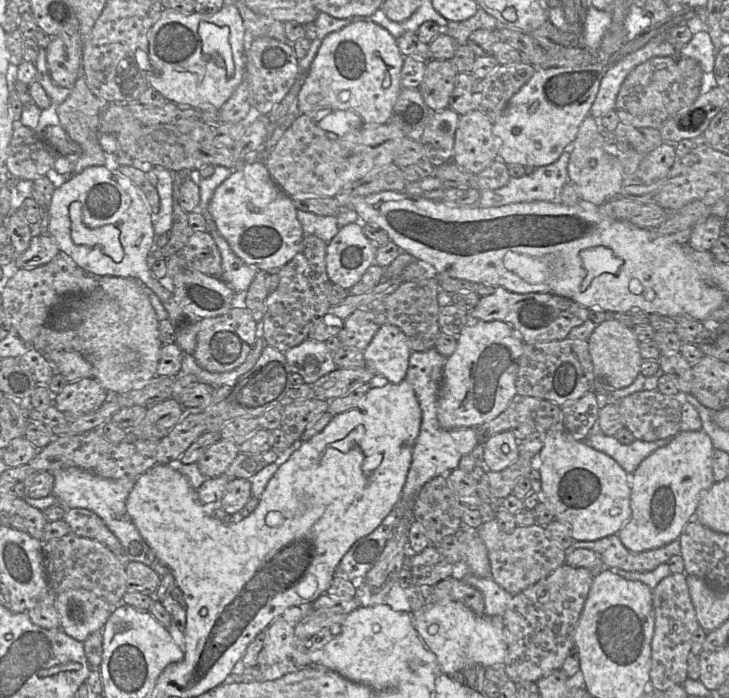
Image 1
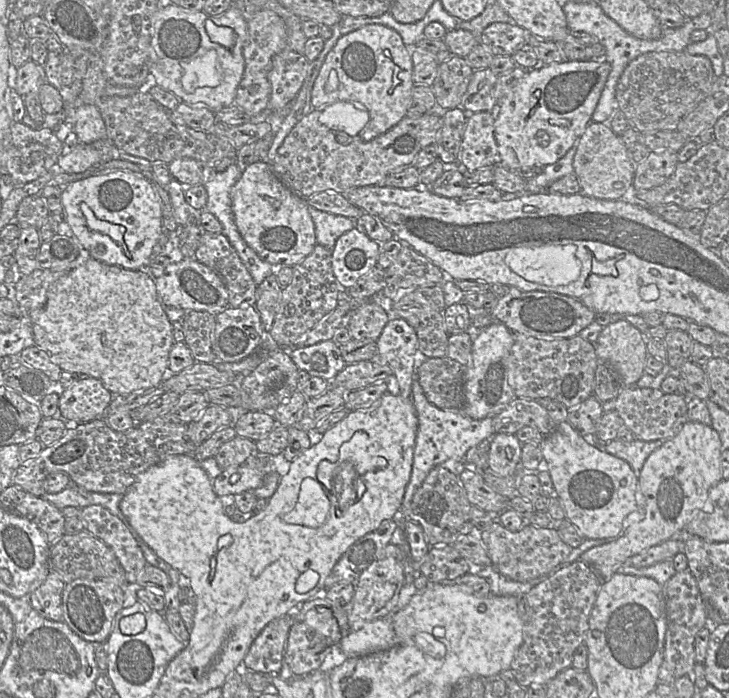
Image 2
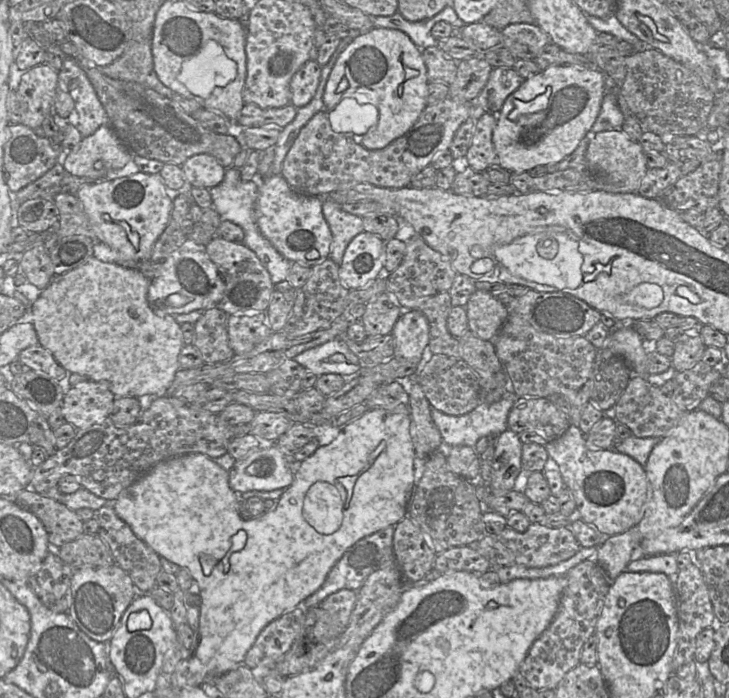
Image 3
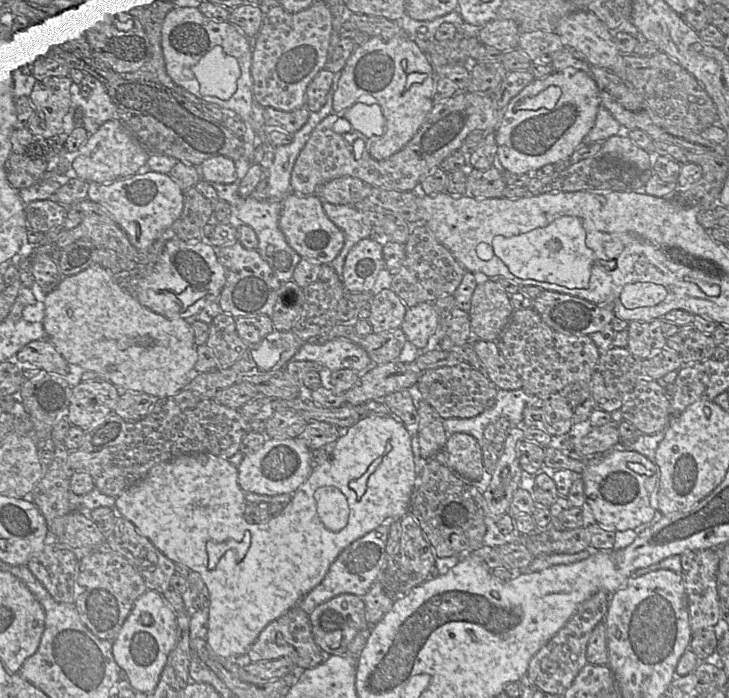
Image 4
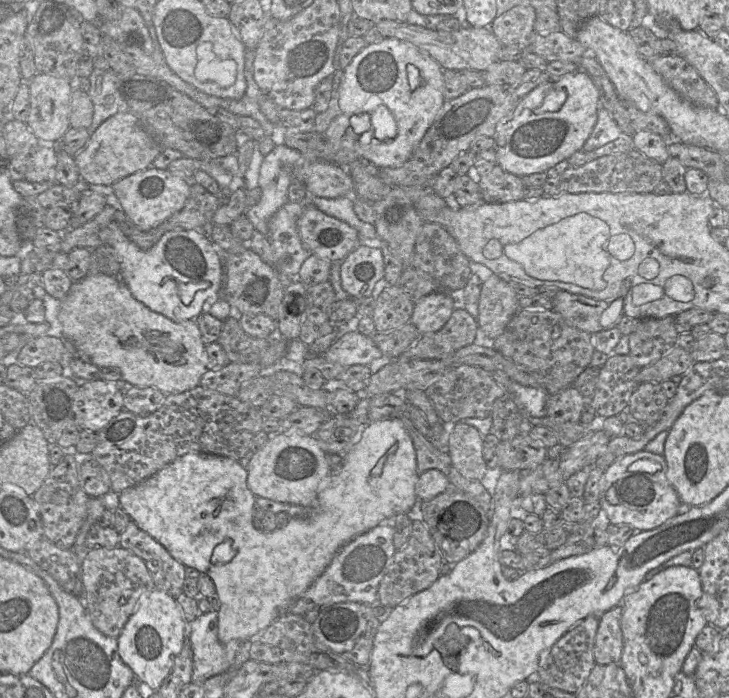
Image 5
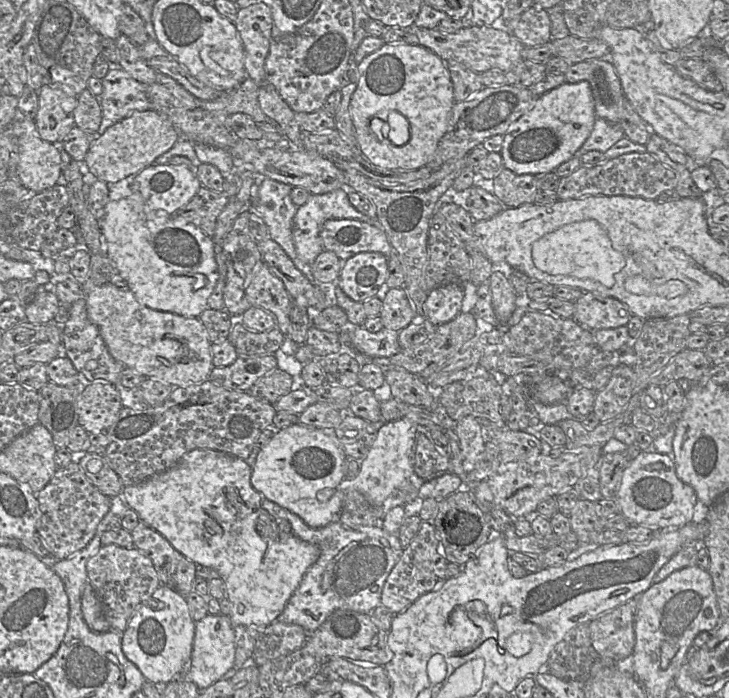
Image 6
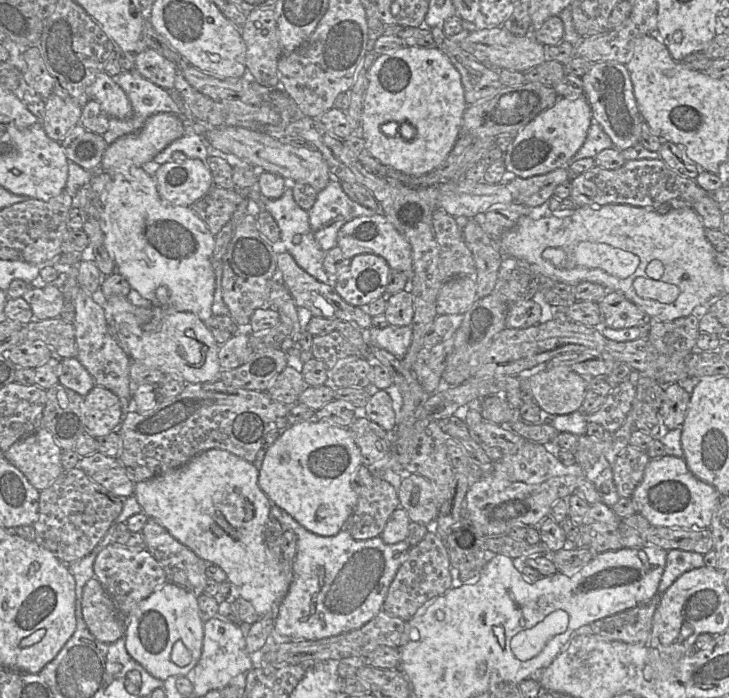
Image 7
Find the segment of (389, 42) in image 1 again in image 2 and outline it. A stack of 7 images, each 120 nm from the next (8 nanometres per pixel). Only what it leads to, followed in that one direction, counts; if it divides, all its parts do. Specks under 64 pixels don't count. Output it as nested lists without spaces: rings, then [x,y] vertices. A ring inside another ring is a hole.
[[[368,24],[339,38],[326,59],[314,82],[311,92],[313,108],[326,107],[345,101],[367,110],[369,122],[358,137],[363,141],[388,131],[403,119],[411,105],[413,62],[412,48],[406,46],[401,36],[393,29]]]

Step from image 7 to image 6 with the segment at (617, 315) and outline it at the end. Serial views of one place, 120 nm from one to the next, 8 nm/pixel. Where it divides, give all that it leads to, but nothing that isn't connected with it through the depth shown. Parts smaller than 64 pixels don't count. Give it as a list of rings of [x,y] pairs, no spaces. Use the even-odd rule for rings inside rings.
[[[585,292],[575,301],[574,319],[589,330],[626,326],[632,318],[629,307],[612,297]]]

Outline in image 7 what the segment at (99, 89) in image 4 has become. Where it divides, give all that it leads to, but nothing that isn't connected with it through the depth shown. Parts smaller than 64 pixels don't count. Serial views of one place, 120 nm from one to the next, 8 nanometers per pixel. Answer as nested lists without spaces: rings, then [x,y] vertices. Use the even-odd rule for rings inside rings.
[[[136,70],[121,71],[112,79],[125,92],[133,114],[128,119],[110,117],[109,128],[102,135],[108,145],[122,136],[141,130],[152,115],[171,113],[180,117],[179,108],[169,92],[141,76]]]

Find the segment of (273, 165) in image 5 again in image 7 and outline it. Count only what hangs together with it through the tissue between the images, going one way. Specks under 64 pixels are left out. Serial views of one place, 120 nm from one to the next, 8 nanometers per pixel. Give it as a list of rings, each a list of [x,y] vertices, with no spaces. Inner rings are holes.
[[[291,184],[287,186],[279,199],[263,200],[263,209],[271,214],[280,229],[280,245],[288,252],[296,264],[316,280],[335,288],[338,276],[329,276],[323,267],[325,253],[317,244],[311,230],[308,211],[300,208],[292,194]]]

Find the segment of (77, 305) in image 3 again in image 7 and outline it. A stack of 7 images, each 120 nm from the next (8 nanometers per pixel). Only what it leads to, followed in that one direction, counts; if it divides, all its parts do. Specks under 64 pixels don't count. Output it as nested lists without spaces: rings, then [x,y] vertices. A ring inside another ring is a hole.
[[[98,293],[98,300],[108,313],[108,326],[111,334],[117,340],[123,350],[130,356],[132,361],[140,361],[145,365],[161,370],[166,376],[180,378],[186,384],[213,383],[219,380],[222,368],[219,363],[220,345],[213,337],[206,324],[196,315],[190,312],[177,312],[165,315],[163,324],[158,331],[144,331],[138,324],[137,317],[133,312],[139,307],[133,305],[127,297],[104,297]]]

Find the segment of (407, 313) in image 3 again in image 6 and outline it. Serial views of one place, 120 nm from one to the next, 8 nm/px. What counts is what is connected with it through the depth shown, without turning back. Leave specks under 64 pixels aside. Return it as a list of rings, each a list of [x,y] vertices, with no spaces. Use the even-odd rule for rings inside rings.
[[[447,284],[431,290],[424,304],[426,319],[435,325],[448,323],[461,313],[464,288],[461,284]]]

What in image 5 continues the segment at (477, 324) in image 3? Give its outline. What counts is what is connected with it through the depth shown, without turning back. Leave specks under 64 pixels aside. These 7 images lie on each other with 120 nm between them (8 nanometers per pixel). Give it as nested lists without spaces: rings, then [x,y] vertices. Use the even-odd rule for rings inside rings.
[[[492,274],[482,285],[477,323],[485,335],[495,340],[520,310],[519,295],[501,276]]]

